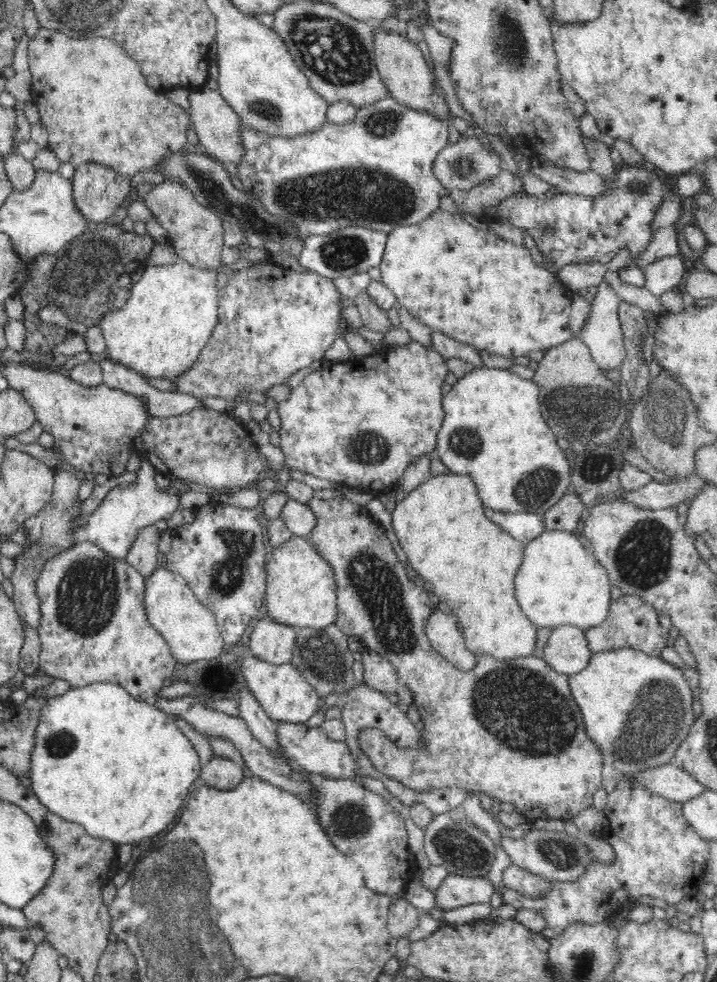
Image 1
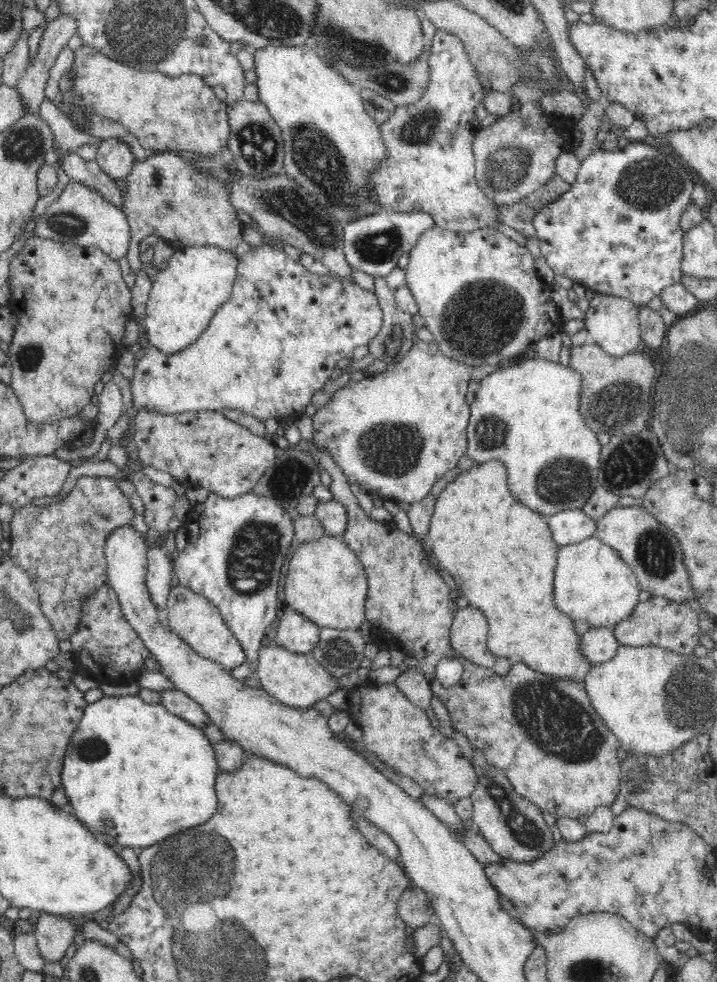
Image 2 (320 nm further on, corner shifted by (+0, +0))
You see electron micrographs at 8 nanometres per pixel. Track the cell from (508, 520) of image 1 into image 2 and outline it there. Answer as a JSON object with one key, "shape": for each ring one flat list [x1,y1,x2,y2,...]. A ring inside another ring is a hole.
{"shape":[[582,509,564,510,546,520,550,525,552,541,558,543,558,546,578,544,594,536,597,529,597,522,586,515]]}

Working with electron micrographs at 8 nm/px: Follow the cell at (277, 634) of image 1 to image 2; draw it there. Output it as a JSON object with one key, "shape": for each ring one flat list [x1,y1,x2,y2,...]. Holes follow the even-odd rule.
{"shape":[[285,610,279,620,274,642,292,653,312,653,319,635,320,627,306,616,294,610]]}

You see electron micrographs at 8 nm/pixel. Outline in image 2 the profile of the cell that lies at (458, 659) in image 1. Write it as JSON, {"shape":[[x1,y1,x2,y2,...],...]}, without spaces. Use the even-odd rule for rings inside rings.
{"shape":[[476,607,458,609,450,626,450,644,465,662,477,664,500,676,508,672,512,663,506,657,493,655,488,650,488,619]]}

